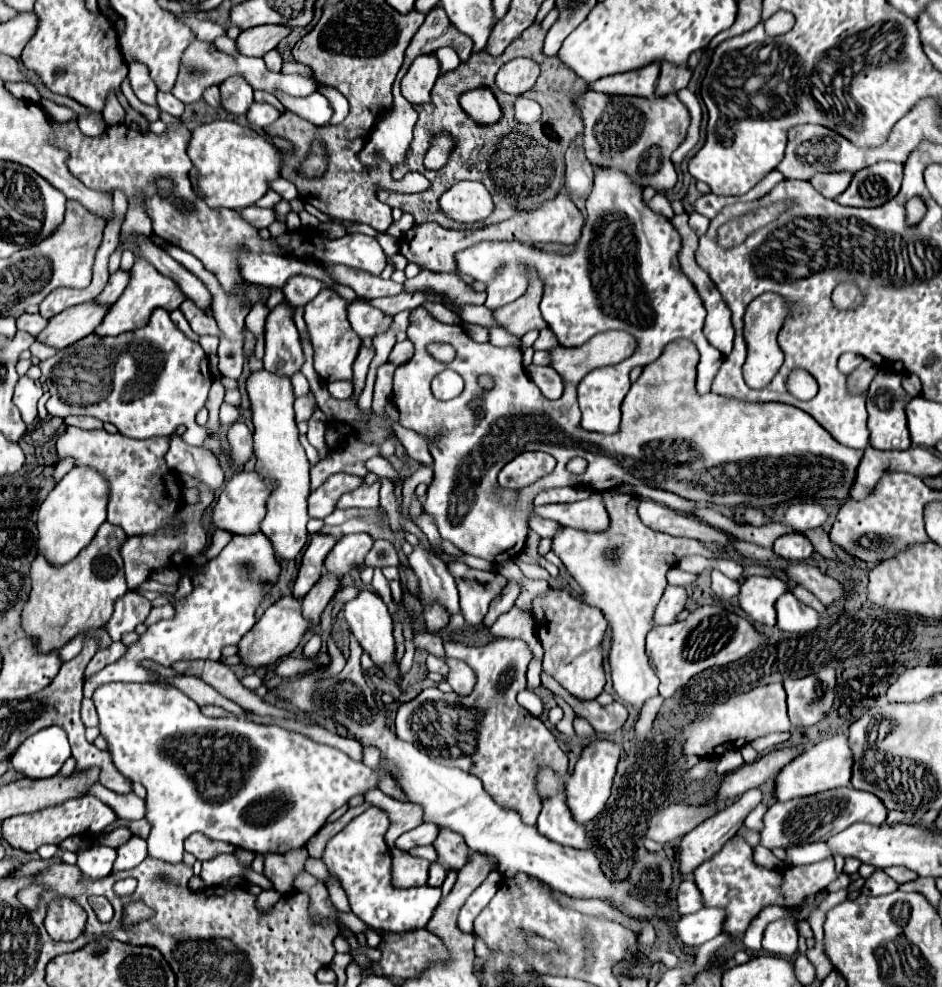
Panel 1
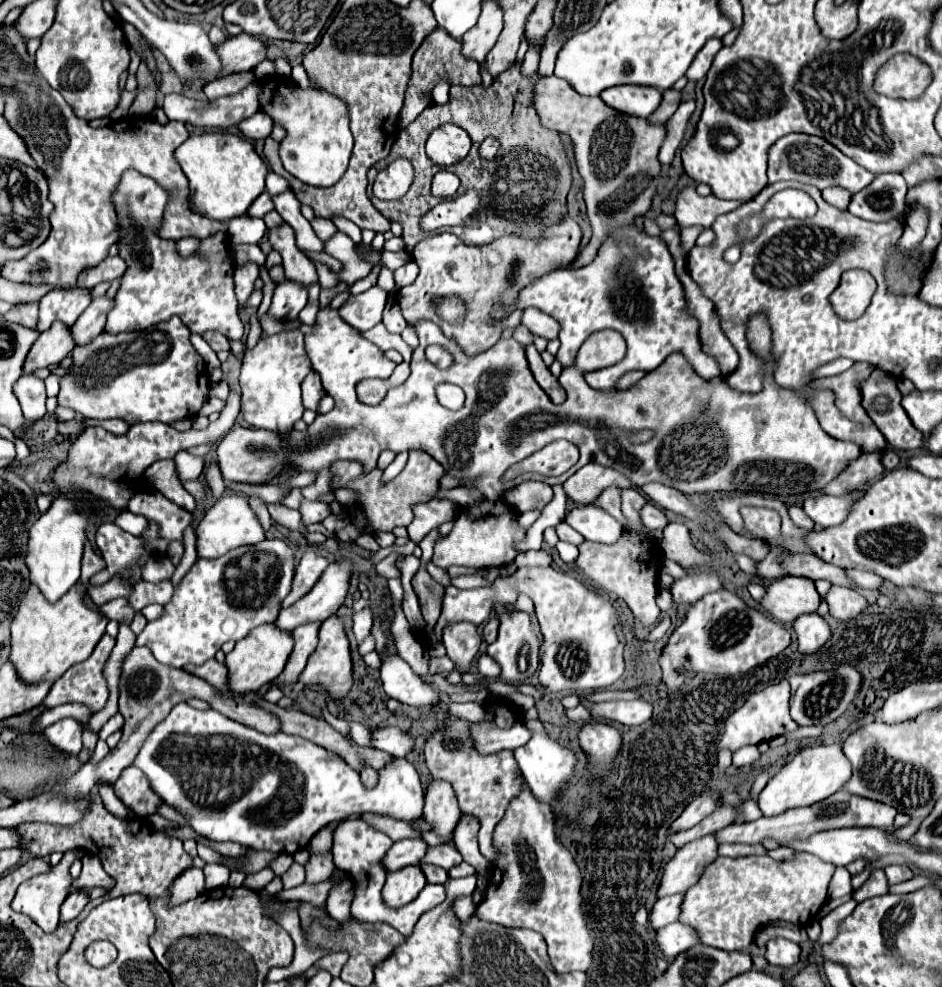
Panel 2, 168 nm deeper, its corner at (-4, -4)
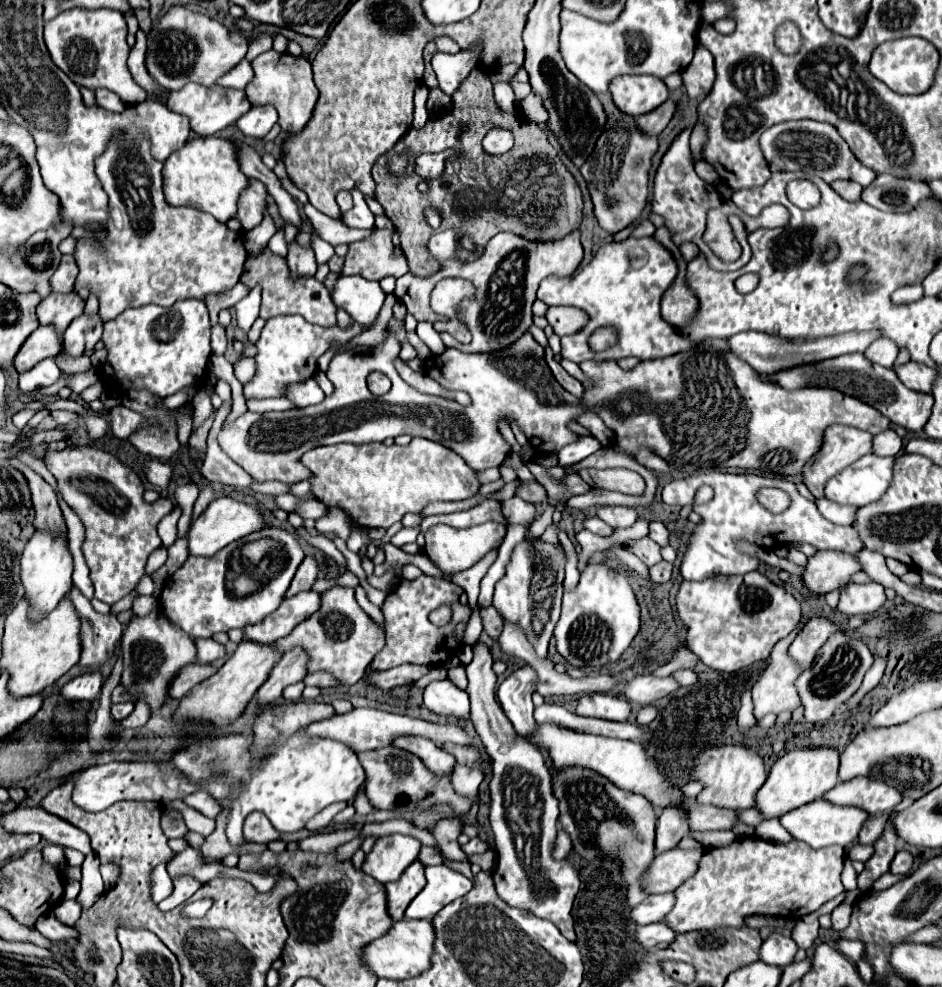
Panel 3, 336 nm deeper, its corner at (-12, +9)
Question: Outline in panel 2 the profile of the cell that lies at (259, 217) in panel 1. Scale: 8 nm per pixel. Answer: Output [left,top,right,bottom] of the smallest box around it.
[228,215,266,245]

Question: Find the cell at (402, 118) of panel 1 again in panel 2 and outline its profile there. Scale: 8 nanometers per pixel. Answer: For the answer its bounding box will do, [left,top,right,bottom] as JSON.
[400,29,482,129]

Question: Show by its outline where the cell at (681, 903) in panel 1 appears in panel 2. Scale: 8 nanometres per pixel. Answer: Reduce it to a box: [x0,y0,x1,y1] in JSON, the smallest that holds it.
[648,895,682,931]

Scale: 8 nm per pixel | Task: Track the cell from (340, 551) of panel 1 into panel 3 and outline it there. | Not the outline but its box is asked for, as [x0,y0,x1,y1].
[244,590,320,644]

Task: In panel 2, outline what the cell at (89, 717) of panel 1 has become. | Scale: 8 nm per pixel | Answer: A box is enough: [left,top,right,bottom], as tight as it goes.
[100,713,124,739]

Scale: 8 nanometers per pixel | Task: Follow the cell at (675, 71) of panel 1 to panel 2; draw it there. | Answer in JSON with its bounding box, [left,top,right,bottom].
[648,89,680,123]

